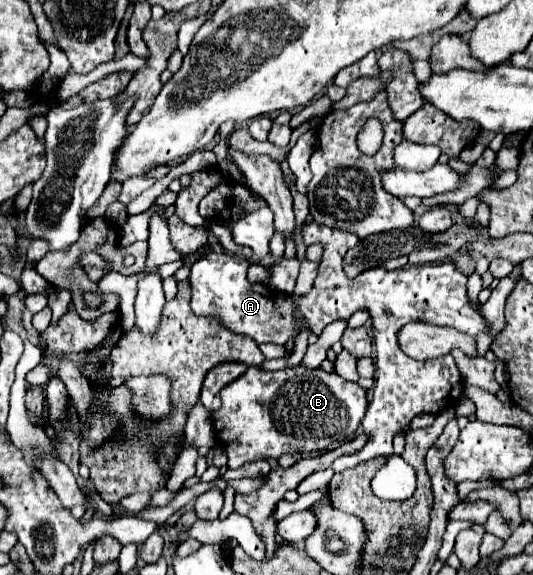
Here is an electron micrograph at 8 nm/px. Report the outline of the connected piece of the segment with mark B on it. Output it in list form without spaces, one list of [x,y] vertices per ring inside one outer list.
[[[256,366],[248,368],[236,382],[228,384],[222,392],[222,408],[212,414],[216,440],[228,452],[228,468],[240,468],[246,462],[264,460],[264,458],[278,458],[286,452],[326,452],[334,446],[350,442],[362,424],[366,412],[366,392],[338,374],[328,374],[320,368],[308,370],[304,366],[284,368],[278,372],[264,372]]]

